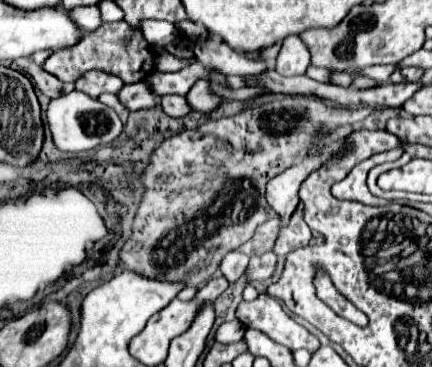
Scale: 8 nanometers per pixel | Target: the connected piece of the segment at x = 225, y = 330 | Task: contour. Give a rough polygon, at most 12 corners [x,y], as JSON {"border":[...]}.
{"border":[[239,320],[223,322],[215,334],[217,342],[231,344],[243,338]]}

